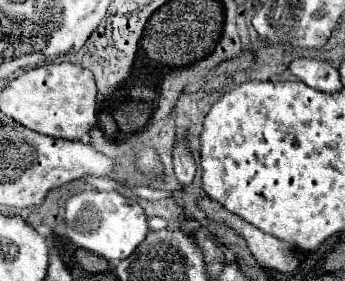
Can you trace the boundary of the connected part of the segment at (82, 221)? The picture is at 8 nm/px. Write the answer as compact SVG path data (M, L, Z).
M83 191L71 195L65 203L65 235L77 249L91 251L109 263L119 263L145 239L147 217L139 203L129 203L129 197L117 191Z

